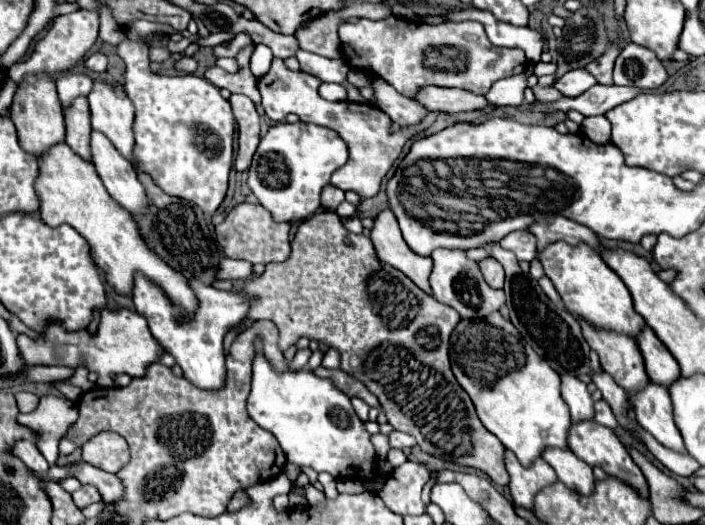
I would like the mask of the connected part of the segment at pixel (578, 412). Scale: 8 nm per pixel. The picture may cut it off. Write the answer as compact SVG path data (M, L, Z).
M563 374L561 382L563 382L561 396L571 410L571 418L575 422L583 422L583 420L593 422L593 398L591 398L585 382L581 382L573 374Z

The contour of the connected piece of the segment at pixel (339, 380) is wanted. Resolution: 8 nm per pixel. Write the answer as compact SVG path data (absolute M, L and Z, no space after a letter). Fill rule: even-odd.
M317 366L313 372L315 372L317 376L331 378L345 394L349 394L349 396L359 396L359 398L365 400L369 406L381 408L381 404L377 402L377 396L373 396L371 390L369 390L365 384L357 382L357 378L353 378L351 374L345 374L341 368L337 368L337 370L323 370L323 366Z

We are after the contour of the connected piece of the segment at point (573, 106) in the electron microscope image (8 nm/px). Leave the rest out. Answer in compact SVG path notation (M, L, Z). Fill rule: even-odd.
M595 84L591 86L587 92L579 94L577 98L561 98L557 102L551 104L541 104L541 106L533 106L533 110L541 110L541 112L549 112L549 110L577 110L583 116L595 116L595 114L605 114L611 108L615 108L617 104L623 104L631 98L635 98L639 92L637 86L601 86Z

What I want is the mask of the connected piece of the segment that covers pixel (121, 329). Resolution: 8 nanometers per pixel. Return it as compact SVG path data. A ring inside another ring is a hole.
M121 308L117 312L103 310L101 322L97 330L91 334L89 328L81 330L65 330L61 322L49 322L37 338L29 338L25 334L17 334L17 348L21 354L21 360L25 366L67 366L71 370L87 368L89 372L95 372L99 376L99 386L109 388L113 386L111 376L127 372L129 376L143 376L149 362L157 362L157 356L163 352L163 348L155 342L147 328L147 320L131 312L127 308Z

